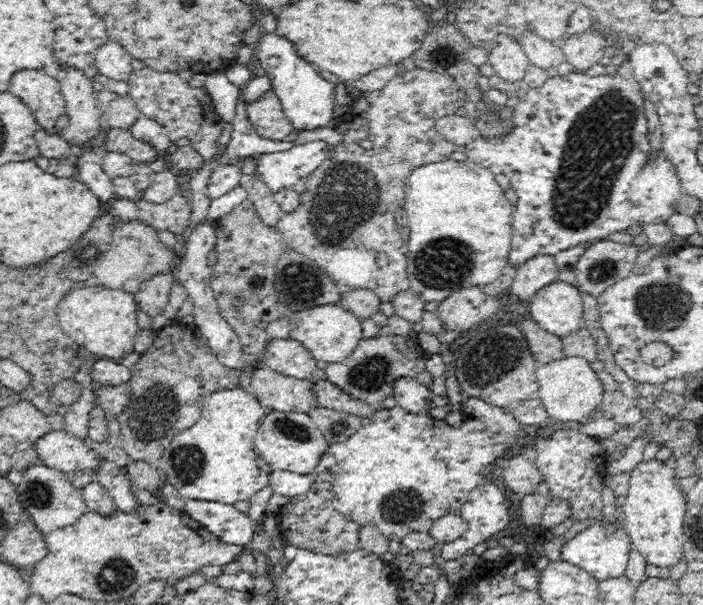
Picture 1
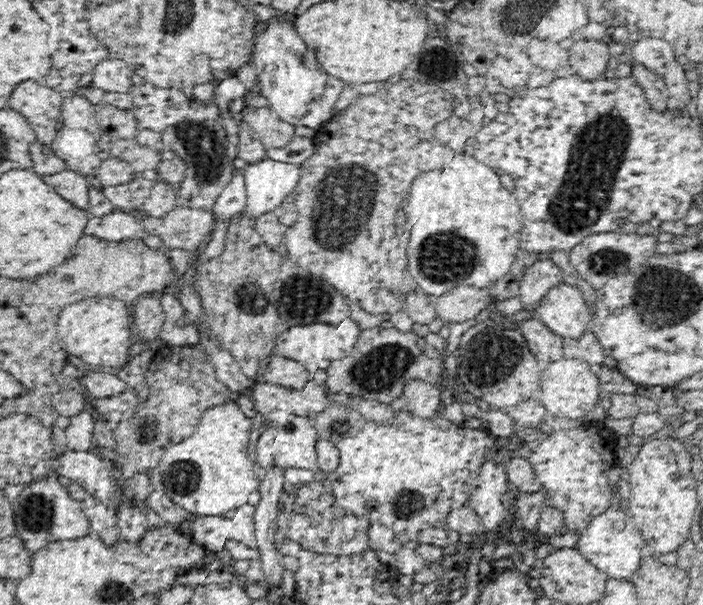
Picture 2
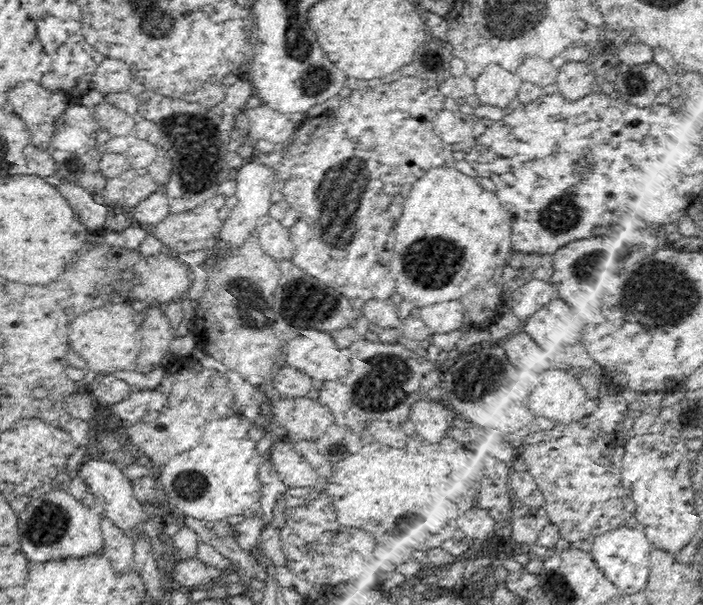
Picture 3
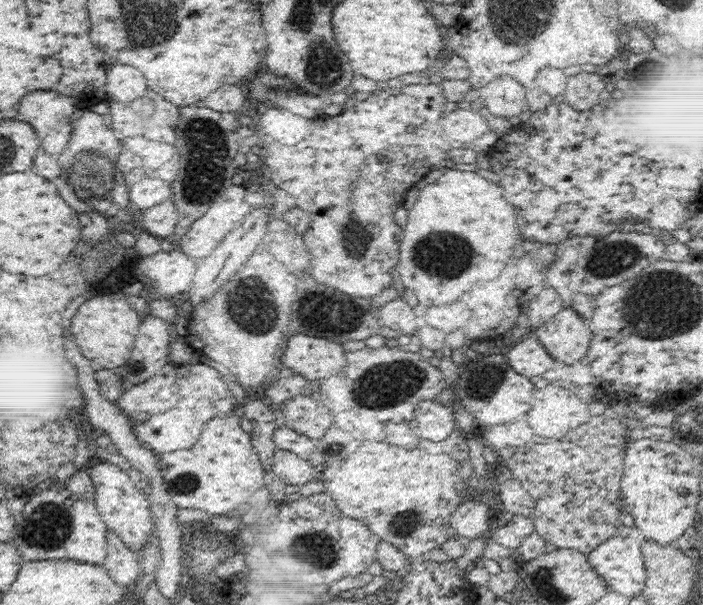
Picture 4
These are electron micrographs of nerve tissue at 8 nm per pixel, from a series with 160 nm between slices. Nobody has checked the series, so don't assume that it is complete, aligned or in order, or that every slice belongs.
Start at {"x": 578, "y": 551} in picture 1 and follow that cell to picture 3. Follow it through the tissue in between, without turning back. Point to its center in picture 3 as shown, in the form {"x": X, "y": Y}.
{"x": 624, "y": 556}

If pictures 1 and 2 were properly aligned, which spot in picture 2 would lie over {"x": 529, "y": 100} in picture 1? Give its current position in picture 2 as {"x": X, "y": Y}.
{"x": 533, "y": 93}

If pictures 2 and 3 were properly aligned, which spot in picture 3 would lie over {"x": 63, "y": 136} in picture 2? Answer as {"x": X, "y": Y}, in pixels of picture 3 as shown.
{"x": 57, "y": 130}

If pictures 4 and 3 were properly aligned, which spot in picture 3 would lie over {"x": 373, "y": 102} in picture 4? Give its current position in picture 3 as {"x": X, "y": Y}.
{"x": 363, "y": 103}

